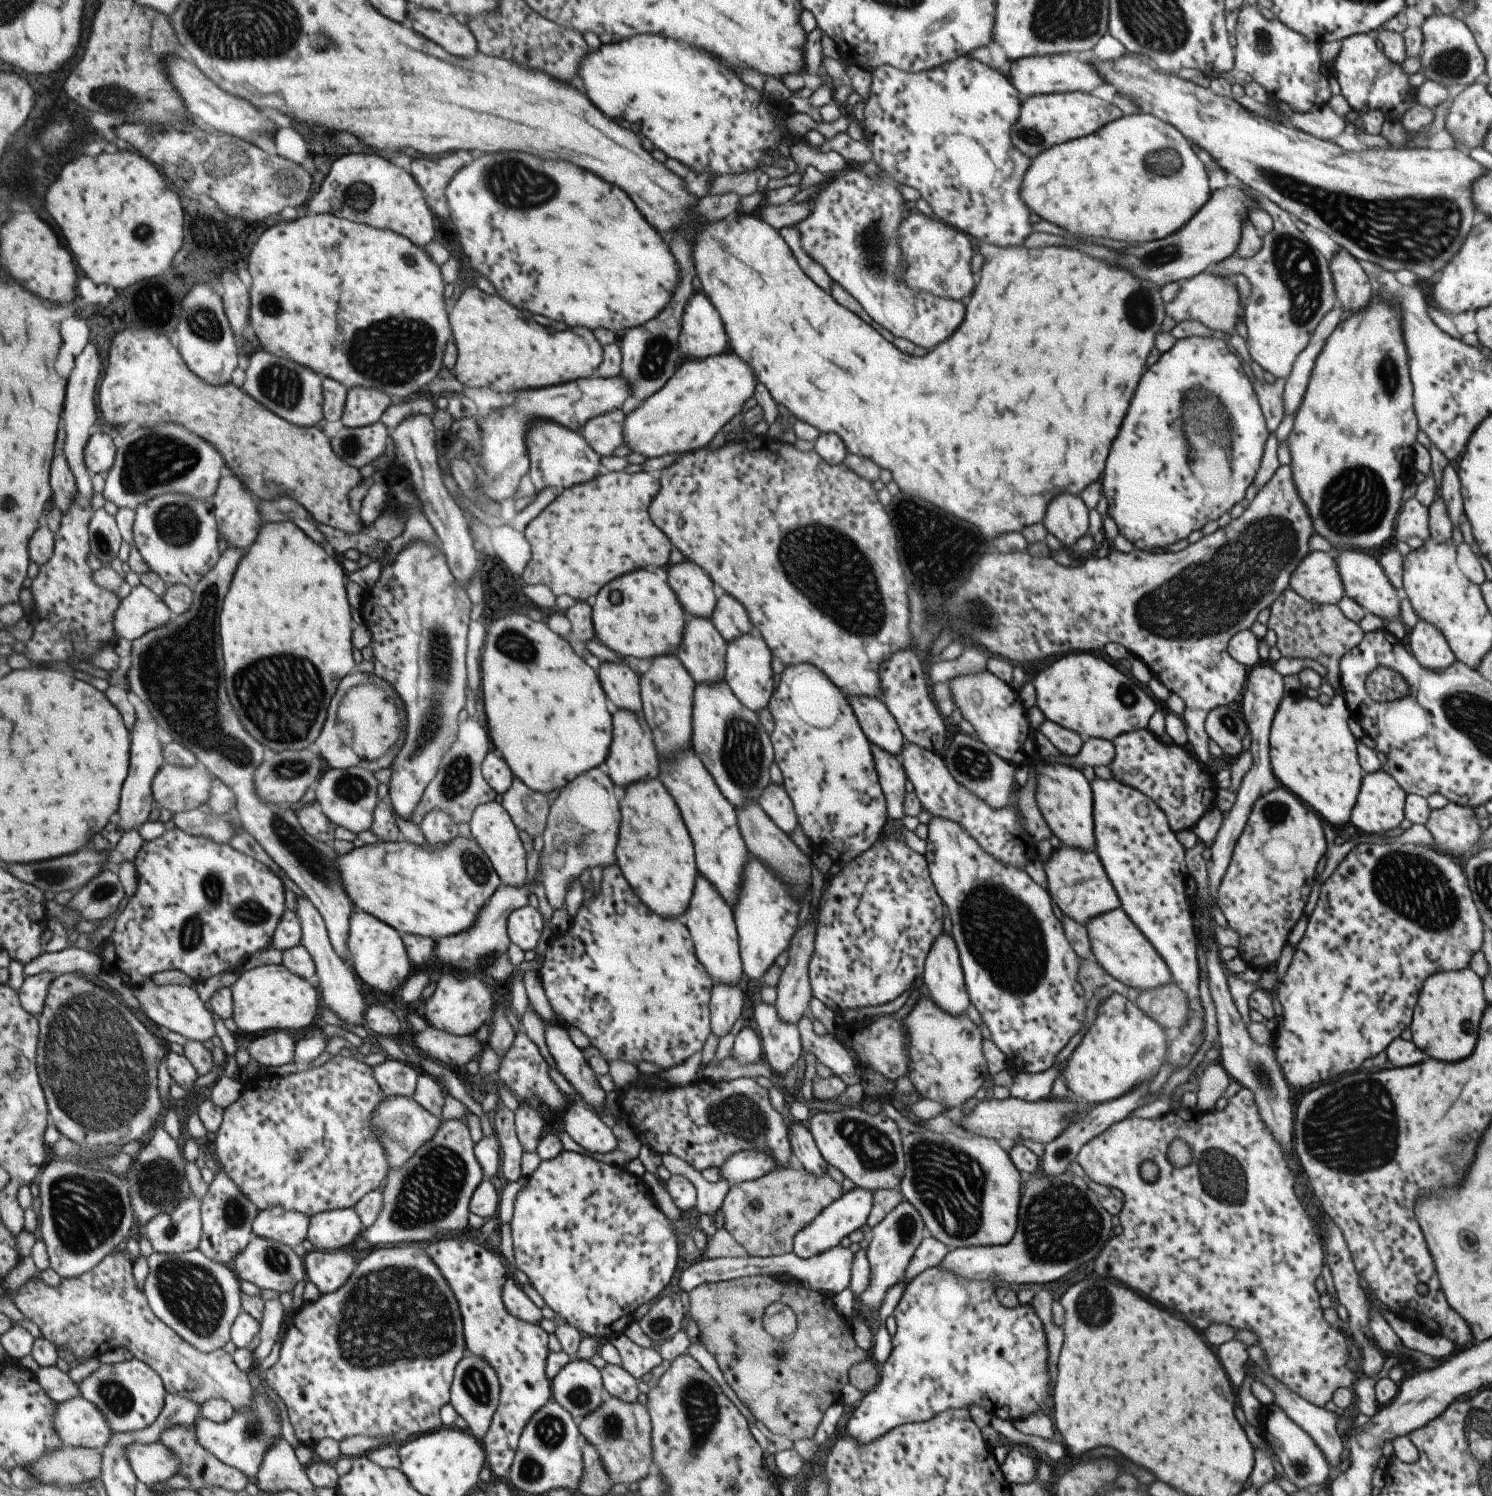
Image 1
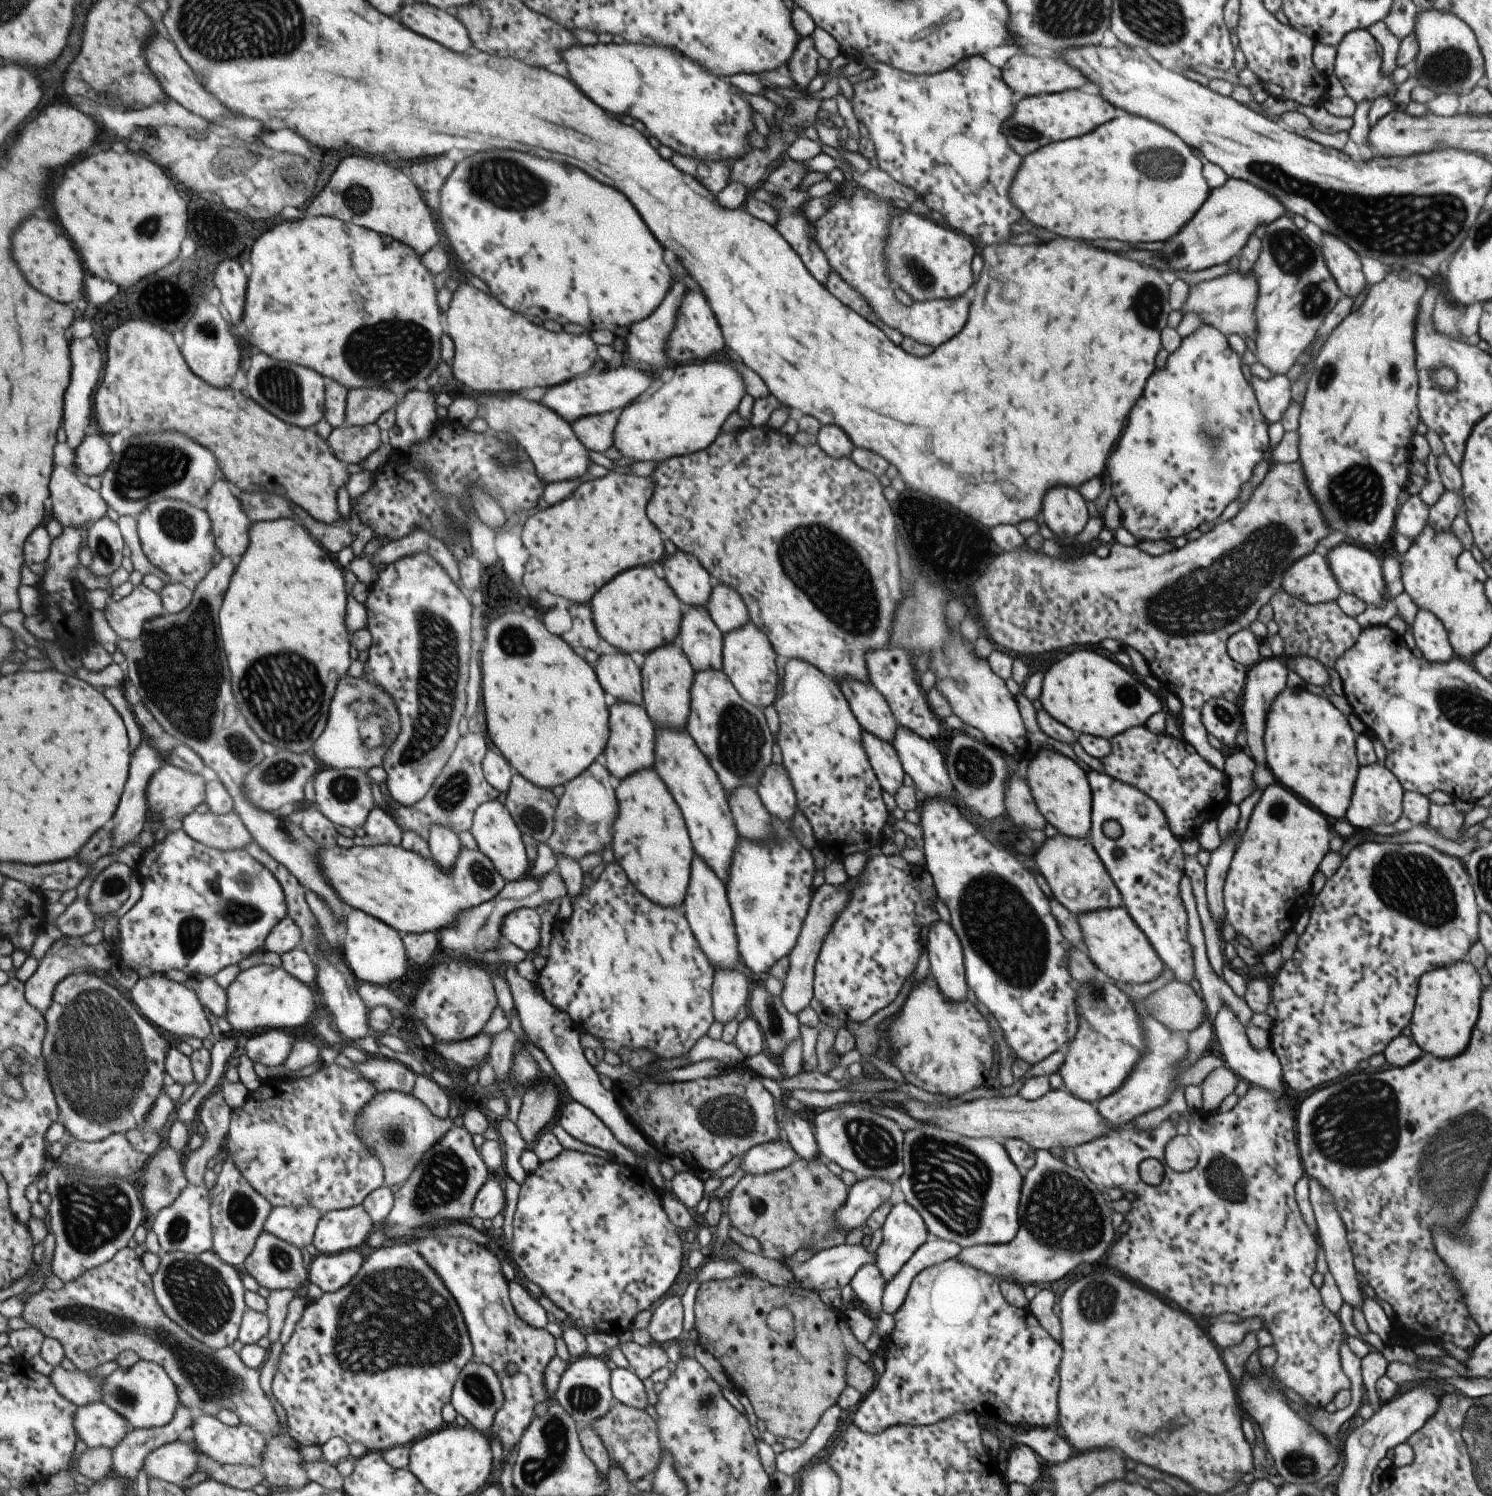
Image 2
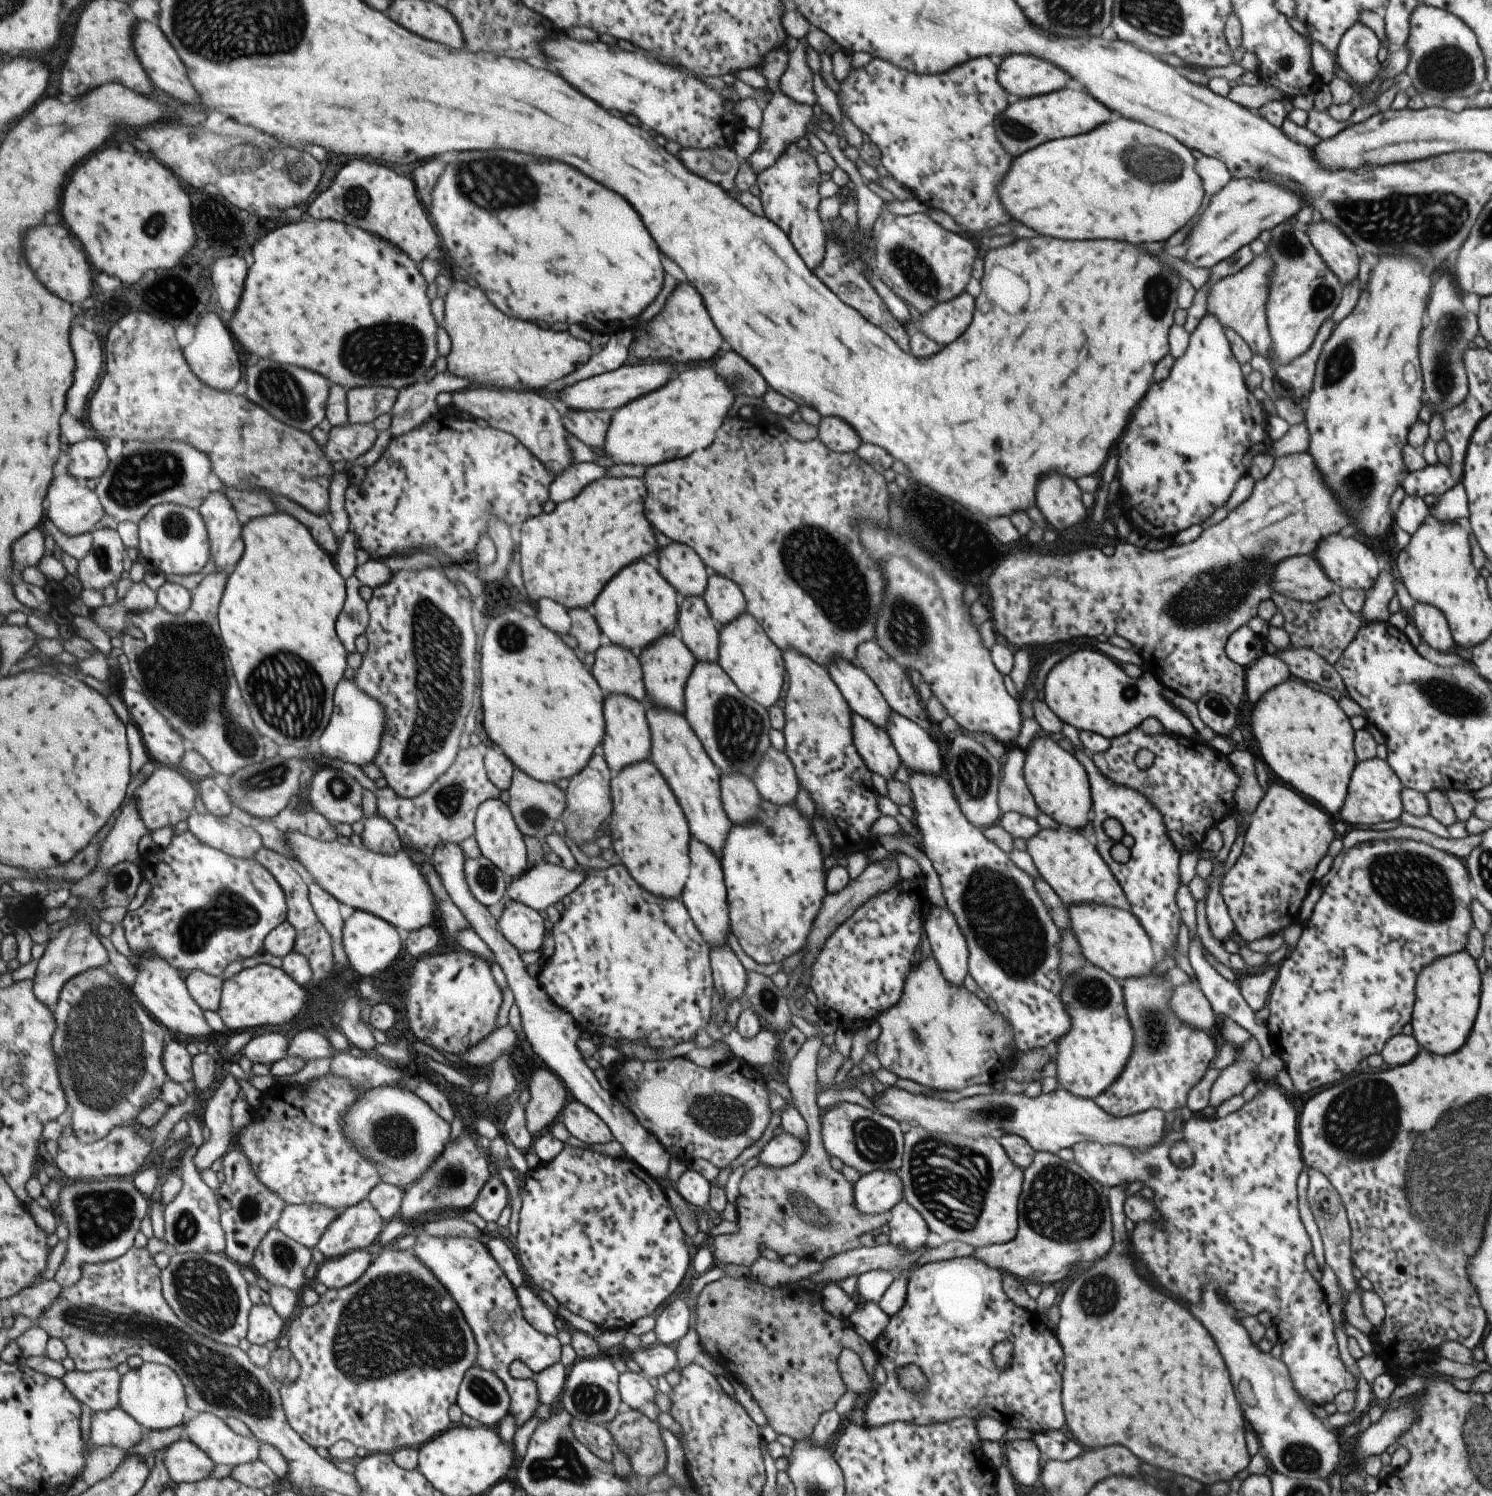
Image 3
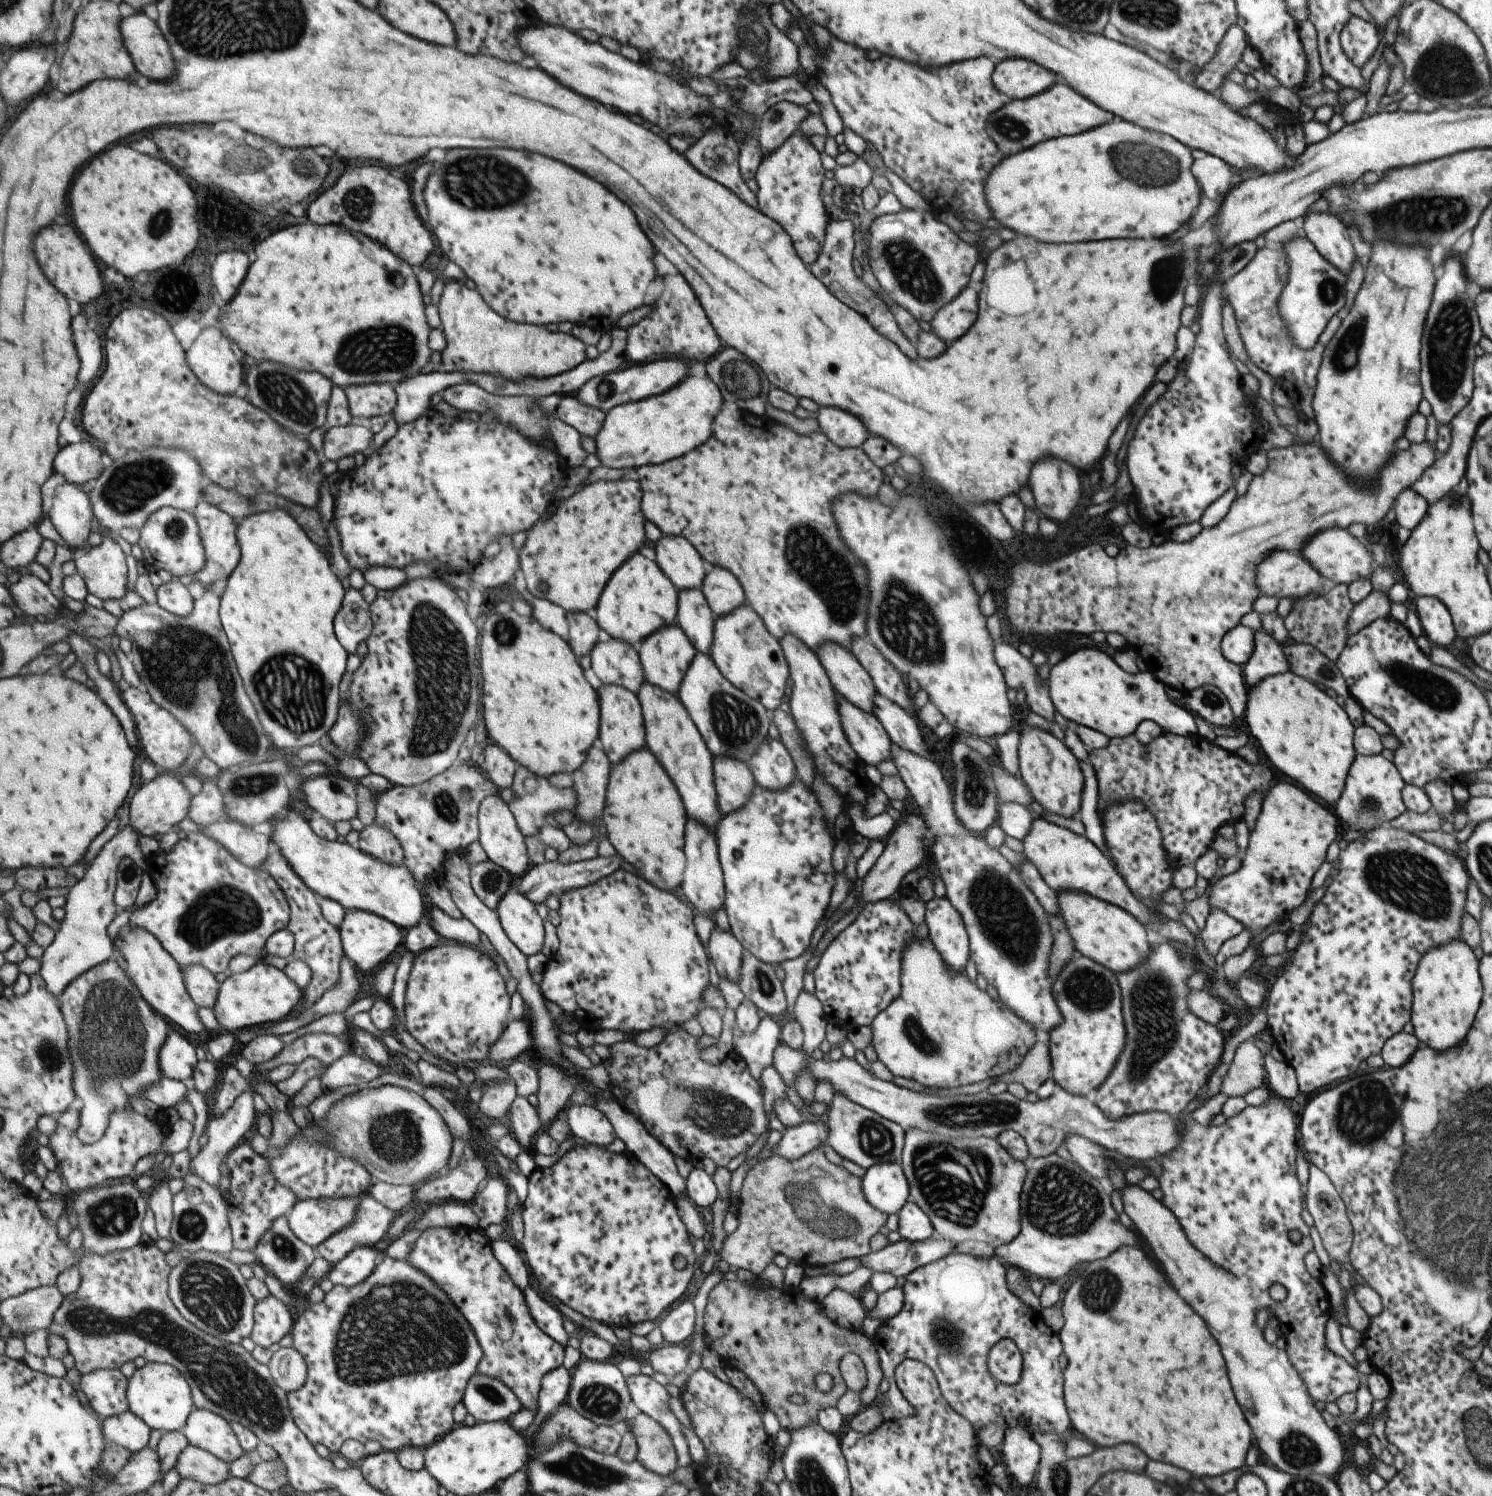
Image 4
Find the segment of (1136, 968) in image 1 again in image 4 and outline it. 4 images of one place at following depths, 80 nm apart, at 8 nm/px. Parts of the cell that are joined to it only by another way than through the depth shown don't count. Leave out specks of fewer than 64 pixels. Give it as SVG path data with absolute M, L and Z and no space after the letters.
M1059 892L1057 896L1057 906L1059 906L1059 917L1063 920L1075 951L1093 962L1101 964L1103 968L1107 968L1113 974L1121 974L1121 972L1129 972L1133 970L1137 964L1141 964L1151 946L1147 941L1147 932L1143 924L1139 923L1131 914L1124 912L1113 906L1081 894L1081 892Z

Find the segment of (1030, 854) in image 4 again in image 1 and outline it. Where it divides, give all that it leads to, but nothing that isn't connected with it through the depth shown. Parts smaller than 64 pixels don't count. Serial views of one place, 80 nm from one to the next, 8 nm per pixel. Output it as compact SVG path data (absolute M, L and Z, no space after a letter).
M1061 844L1057 850L1051 849L1047 862L1042 865L1047 878L1046 891L1051 901L1059 908L1063 916L1075 920L1077 924L1084 926L1091 918L1120 908L1117 894L1094 852L1073 850Z

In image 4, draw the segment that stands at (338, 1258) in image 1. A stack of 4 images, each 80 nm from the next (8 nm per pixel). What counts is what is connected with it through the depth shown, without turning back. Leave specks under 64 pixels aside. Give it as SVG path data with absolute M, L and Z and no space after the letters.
M355 1247L349 1256L331 1267L327 1277L334 1285L352 1287L361 1284L377 1268L377 1250L374 1247Z

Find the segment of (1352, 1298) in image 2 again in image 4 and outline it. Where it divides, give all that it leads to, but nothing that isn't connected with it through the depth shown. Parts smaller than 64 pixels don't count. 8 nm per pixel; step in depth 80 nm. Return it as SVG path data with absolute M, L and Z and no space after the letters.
M1309 1165L1309 1179L1303 1187L1305 1187L1303 1208L1311 1215L1313 1225L1321 1238L1321 1244L1323 1244L1329 1260L1342 1267L1342 1264L1347 1261L1347 1252L1349 1252L1352 1242L1352 1227L1347 1219L1345 1206L1331 1184L1331 1180L1315 1166Z

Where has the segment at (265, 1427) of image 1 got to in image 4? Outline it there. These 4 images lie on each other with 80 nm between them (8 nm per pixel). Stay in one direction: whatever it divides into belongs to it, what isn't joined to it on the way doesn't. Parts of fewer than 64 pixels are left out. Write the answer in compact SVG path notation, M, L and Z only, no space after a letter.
M197 1407L183 1432L190 1445L211 1452L226 1462L231 1463L244 1454L256 1457L242 1448L243 1444L231 1423L214 1411Z

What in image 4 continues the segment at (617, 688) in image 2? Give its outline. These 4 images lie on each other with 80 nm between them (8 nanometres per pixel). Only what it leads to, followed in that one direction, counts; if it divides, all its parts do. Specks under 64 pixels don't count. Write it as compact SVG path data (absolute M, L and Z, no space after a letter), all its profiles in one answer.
M610 637L598 642L591 651L591 668L603 684L625 686L639 693L646 682L640 652L630 643Z

